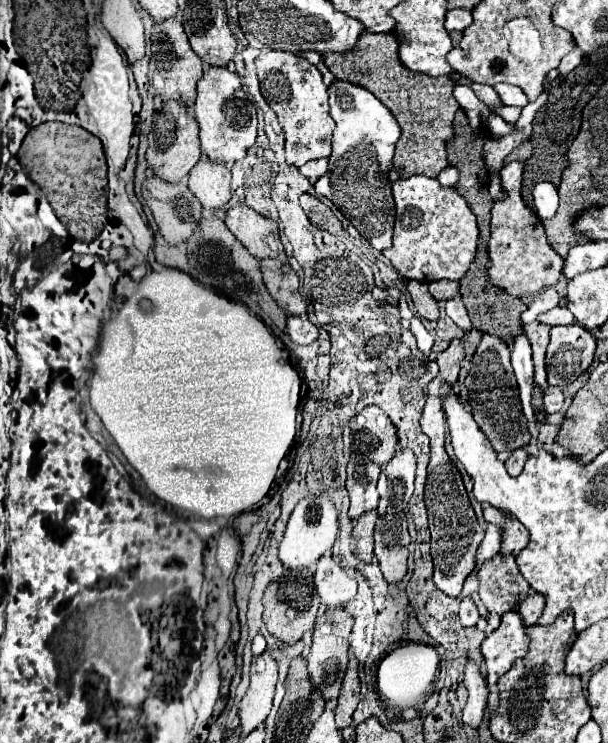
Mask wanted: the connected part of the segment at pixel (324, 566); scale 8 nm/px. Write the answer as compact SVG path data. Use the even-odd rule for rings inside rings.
M330 555L320 557L314 573L314 585L326 609L344 607L352 601L358 587L356 579L352 579Z

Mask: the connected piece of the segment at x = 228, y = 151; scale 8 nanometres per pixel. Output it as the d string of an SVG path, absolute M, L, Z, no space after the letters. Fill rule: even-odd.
M208 67L204 71L204 77L198 81L198 97L194 111L196 111L196 121L200 125L202 153L210 161L232 167L236 161L242 161L246 157L248 149L256 145L258 137L256 107L242 91L240 79L234 71Z

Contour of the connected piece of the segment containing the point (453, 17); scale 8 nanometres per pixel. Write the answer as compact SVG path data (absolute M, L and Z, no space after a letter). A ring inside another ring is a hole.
M450 9L446 13L446 29L448 31L464 31L472 23L472 15L466 15L464 9Z

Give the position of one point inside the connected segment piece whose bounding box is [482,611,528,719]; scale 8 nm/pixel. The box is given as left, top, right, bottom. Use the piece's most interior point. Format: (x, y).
(504, 645)

